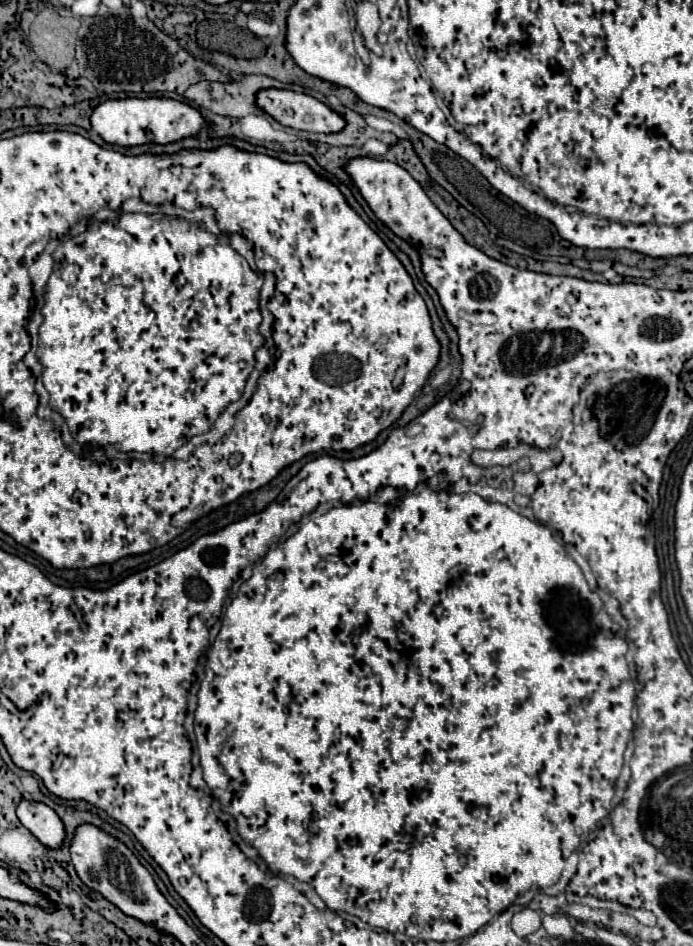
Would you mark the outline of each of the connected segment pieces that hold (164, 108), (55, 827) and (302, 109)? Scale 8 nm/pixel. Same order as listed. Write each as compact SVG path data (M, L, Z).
M123 98L123 100L105 100L93 108L91 128L109 144L119 146L137 146L147 142L169 144L187 136L199 134L207 122L193 106L173 100L173 98Z
M23 800L17 806L17 818L25 828L29 828L45 846L59 848L65 840L65 828L53 808L43 802Z
M277 88L259 90L255 104L279 124L295 130L339 132L343 128L343 118L339 118L339 114L303 92Z

